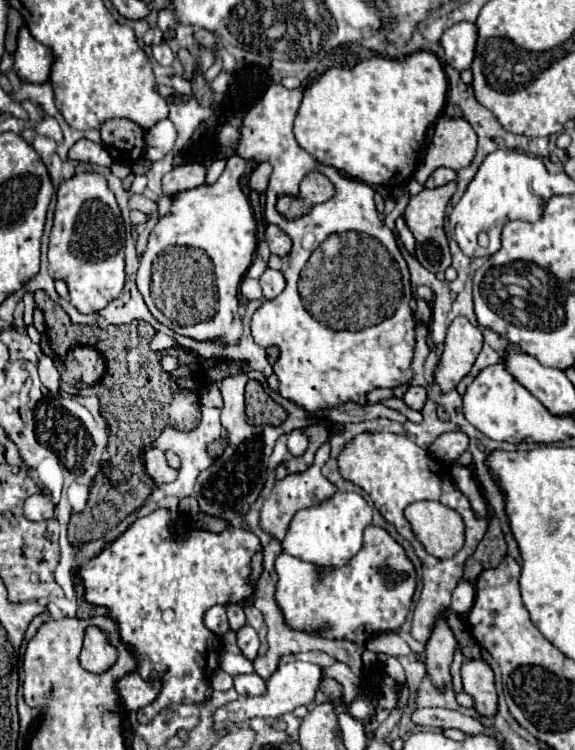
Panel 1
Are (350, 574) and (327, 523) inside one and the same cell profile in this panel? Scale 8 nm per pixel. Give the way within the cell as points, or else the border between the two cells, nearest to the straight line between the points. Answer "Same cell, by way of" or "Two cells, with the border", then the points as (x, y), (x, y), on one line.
Two cells, with the border (282, 552), (297, 557), (301, 561), (312, 563), (322, 571), (341, 568), (347, 565), (361, 550), (364, 530), (372, 524)

